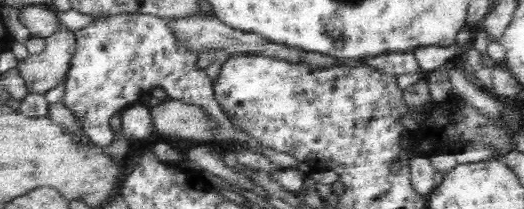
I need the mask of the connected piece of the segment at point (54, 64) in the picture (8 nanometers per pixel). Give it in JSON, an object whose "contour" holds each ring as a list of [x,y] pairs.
{"contour":[[[62,24],[45,41],[47,48],[41,54],[30,54],[16,64],[29,93],[44,95],[61,84],[76,47],[75,33]]]}

